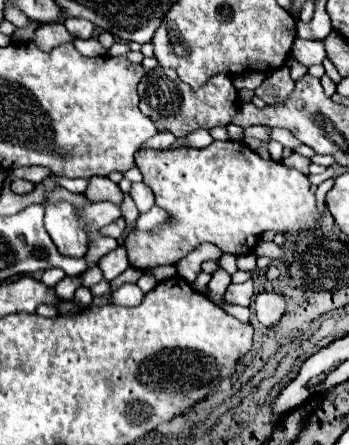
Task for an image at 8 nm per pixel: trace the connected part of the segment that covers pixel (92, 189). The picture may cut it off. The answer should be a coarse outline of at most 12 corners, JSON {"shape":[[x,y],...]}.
{"shape":[[93,176],[85,196],[120,205],[121,188],[105,176]]}

